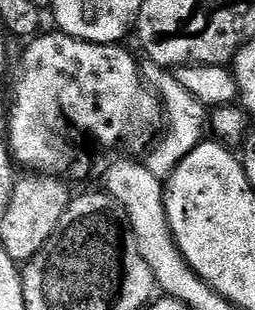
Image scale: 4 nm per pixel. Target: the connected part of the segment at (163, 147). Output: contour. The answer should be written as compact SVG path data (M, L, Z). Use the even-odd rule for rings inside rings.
M146 59L140 63L140 75L148 85L159 95L164 107L166 132L152 147L151 153L146 157L145 163L155 177L165 180L179 164L182 158L204 139L207 130L207 109L197 102L191 94L182 89L172 73L152 60ZM205 132L205 133L203 133Z

